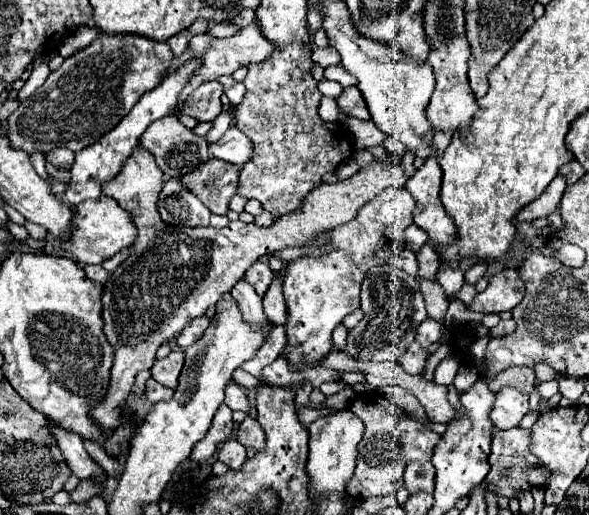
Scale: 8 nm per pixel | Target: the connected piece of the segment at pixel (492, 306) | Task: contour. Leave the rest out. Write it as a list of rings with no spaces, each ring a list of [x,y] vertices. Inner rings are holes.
[[[505,269],[491,277],[489,287],[477,293],[469,309],[481,313],[503,313],[511,311],[525,295],[525,285],[517,275],[517,269]]]

